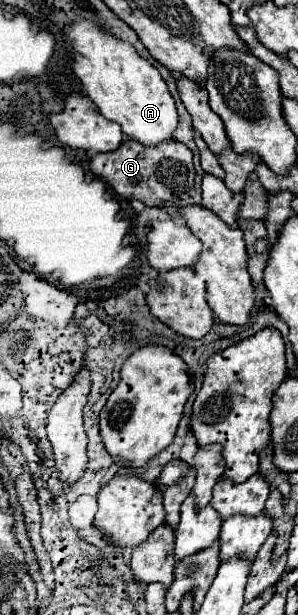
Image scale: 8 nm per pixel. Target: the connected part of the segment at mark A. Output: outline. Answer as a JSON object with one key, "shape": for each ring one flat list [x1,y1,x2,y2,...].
{"shape":[[80,20,64,30,66,44,70,48,70,64,74,74,84,84,88,96,98,110,112,122,122,126,122,132,144,146,162,144,162,140,174,140,172,134,178,128,178,112,174,98,164,84,160,72,138,52,118,38,102,32,96,24]]}

